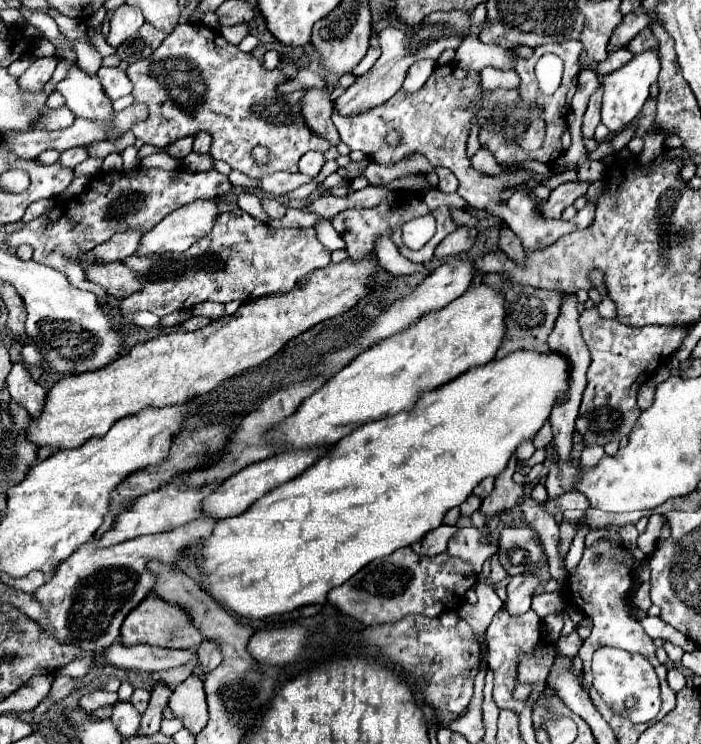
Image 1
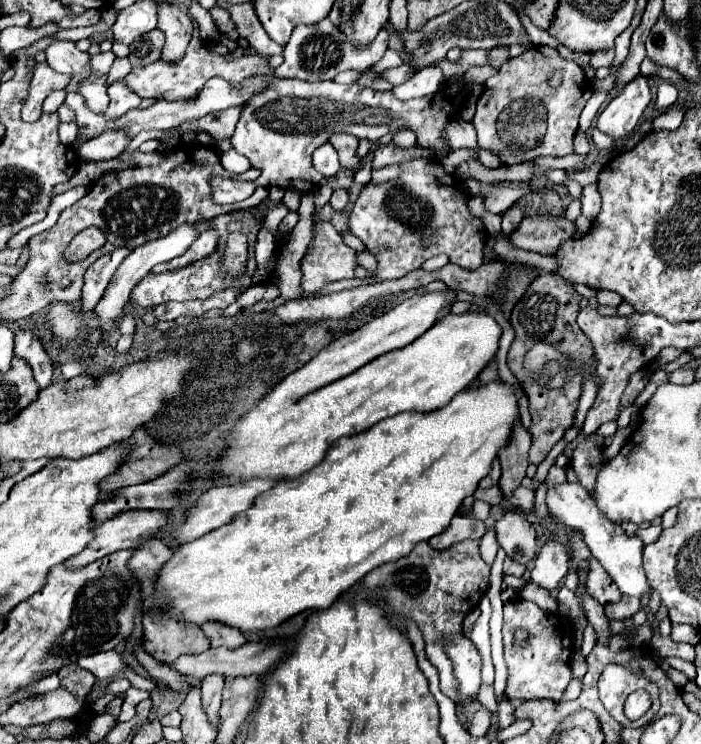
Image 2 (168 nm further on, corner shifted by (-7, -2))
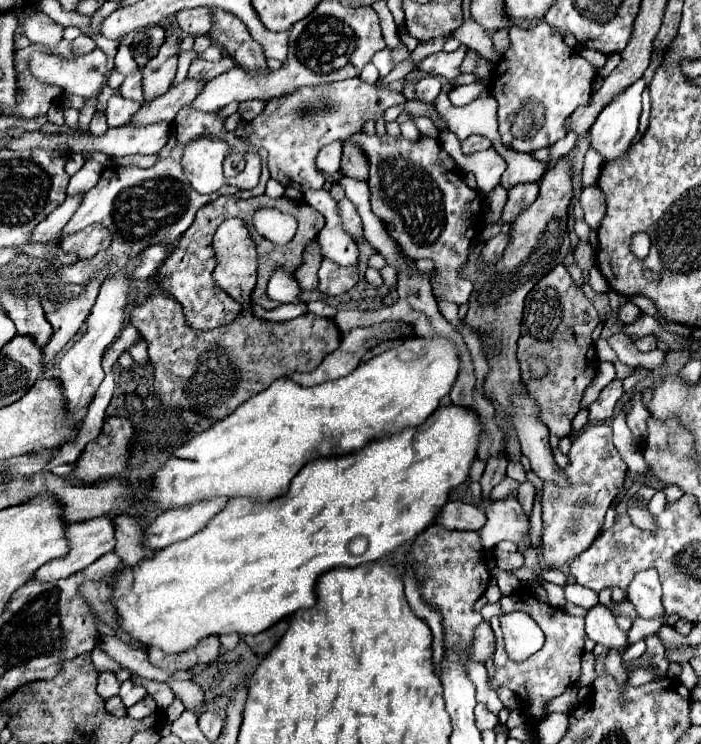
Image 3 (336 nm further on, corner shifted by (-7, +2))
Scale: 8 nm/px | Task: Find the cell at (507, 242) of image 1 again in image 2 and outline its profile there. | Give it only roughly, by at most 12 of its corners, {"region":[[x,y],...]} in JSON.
{"region":[[511,206],[503,214],[503,232],[515,232],[523,218],[519,208]]}

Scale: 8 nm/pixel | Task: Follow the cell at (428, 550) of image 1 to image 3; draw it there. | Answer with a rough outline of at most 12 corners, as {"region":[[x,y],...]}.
{"region":[[451,500],[437,524],[449,530],[481,530],[481,506]]}

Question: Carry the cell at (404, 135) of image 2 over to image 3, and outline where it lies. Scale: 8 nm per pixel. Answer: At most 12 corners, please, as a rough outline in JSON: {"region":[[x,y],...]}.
{"region":[[483,80],[454,87],[448,97],[465,106],[485,90]]}

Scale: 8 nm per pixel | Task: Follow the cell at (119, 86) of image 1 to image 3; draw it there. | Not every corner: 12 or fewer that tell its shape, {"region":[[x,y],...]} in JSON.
{"region":[[113,96],[105,110],[109,128],[129,124],[141,104]]}

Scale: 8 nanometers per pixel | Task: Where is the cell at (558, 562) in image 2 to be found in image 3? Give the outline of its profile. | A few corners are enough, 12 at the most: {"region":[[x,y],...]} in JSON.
{"region":[[609,424],[567,454],[569,488],[543,484],[543,562],[585,552],[627,464]]}

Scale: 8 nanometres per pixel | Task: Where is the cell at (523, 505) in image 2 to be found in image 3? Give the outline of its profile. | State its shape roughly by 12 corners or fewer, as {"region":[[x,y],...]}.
{"region":[[505,476],[493,490],[491,500],[503,500],[519,482]]}

